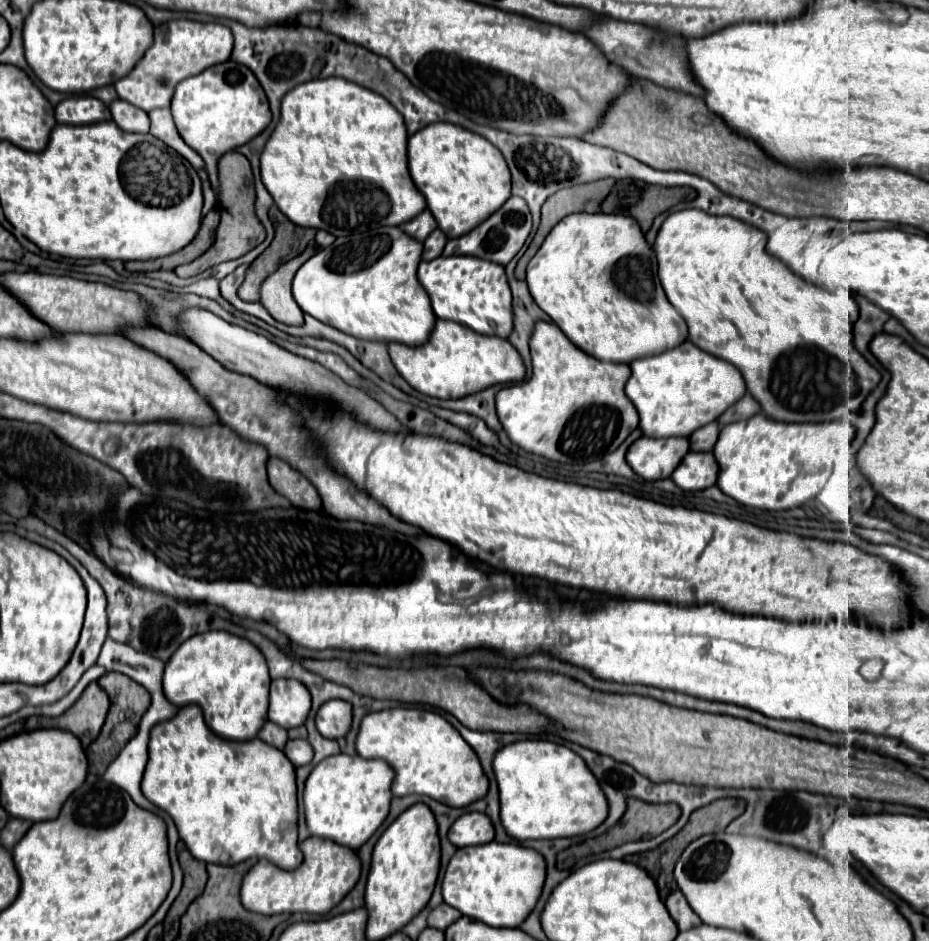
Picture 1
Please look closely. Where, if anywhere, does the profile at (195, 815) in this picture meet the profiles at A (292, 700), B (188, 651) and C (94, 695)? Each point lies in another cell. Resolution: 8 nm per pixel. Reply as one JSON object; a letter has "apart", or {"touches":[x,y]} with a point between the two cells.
{"A":"apart","B":{"touches":[211,728]},"C":"apart"}

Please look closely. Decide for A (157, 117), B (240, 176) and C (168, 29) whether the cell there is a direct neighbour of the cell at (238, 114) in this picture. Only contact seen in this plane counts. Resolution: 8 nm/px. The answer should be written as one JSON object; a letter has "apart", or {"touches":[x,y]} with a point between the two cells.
{"A":{"touches":[183,138]},"B":{"touches":[225,153]},"C":{"touches":[195,75]}}

